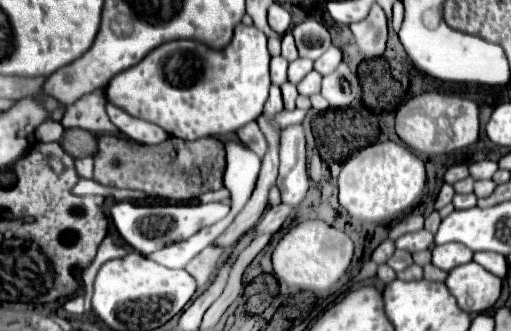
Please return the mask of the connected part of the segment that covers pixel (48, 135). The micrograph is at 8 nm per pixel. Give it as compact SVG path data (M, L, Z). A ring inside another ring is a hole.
M55 120L43 122L37 128L37 132L35 132L39 142L59 142L63 138L63 134L65 134L65 128L59 122L55 122Z

